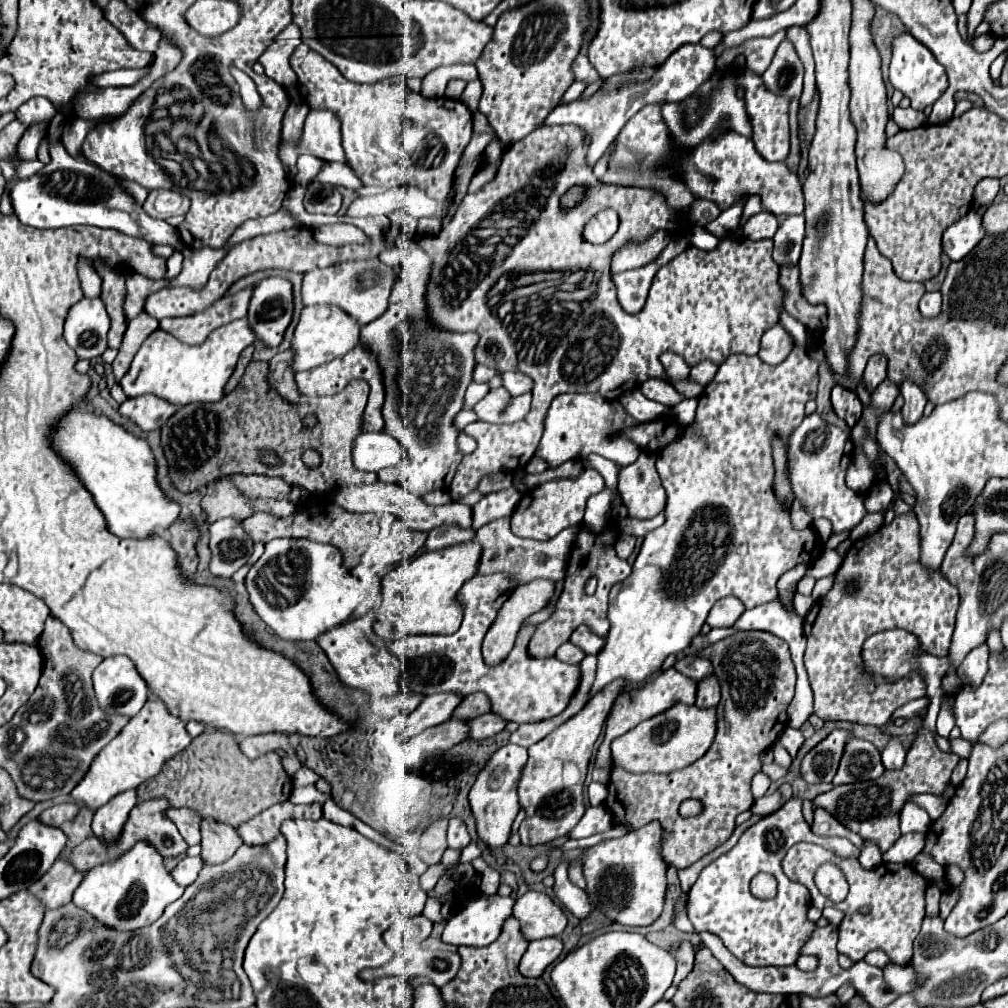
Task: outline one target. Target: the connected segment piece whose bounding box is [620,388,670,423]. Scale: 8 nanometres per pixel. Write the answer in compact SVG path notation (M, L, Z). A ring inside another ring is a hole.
M639 388L634 389L634 391L628 391L626 395L622 395L622 397L620 397L620 403L622 403L624 411L626 411L628 415L632 415L632 417L634 417L636 421L640 421L640 423L652 421L652 419L656 419L656 417L660 417L660 415L666 415L666 413L670 411L669 407L646 399L646 397L640 393Z

